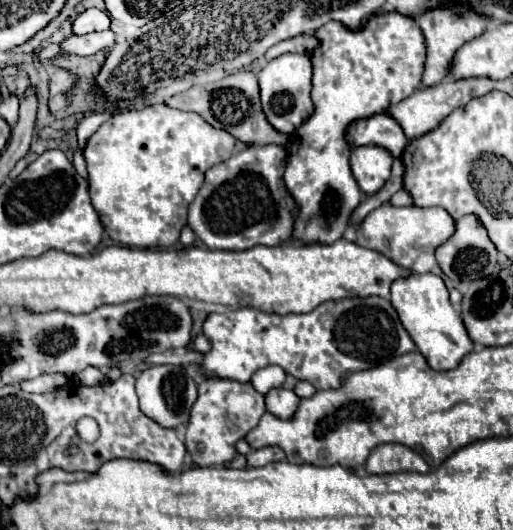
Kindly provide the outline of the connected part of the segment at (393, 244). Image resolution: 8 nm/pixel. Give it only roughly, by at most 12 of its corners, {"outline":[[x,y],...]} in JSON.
{"outline":[[442,207],[374,209],[358,245],[412,267],[456,231]]}

